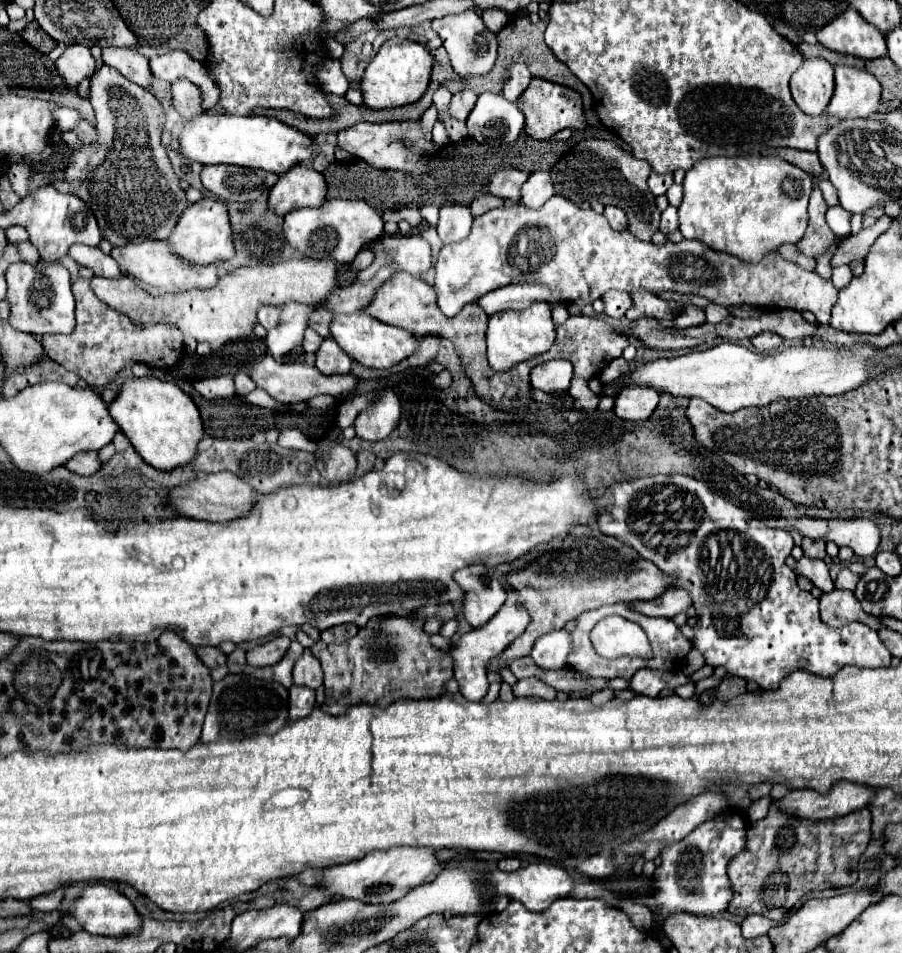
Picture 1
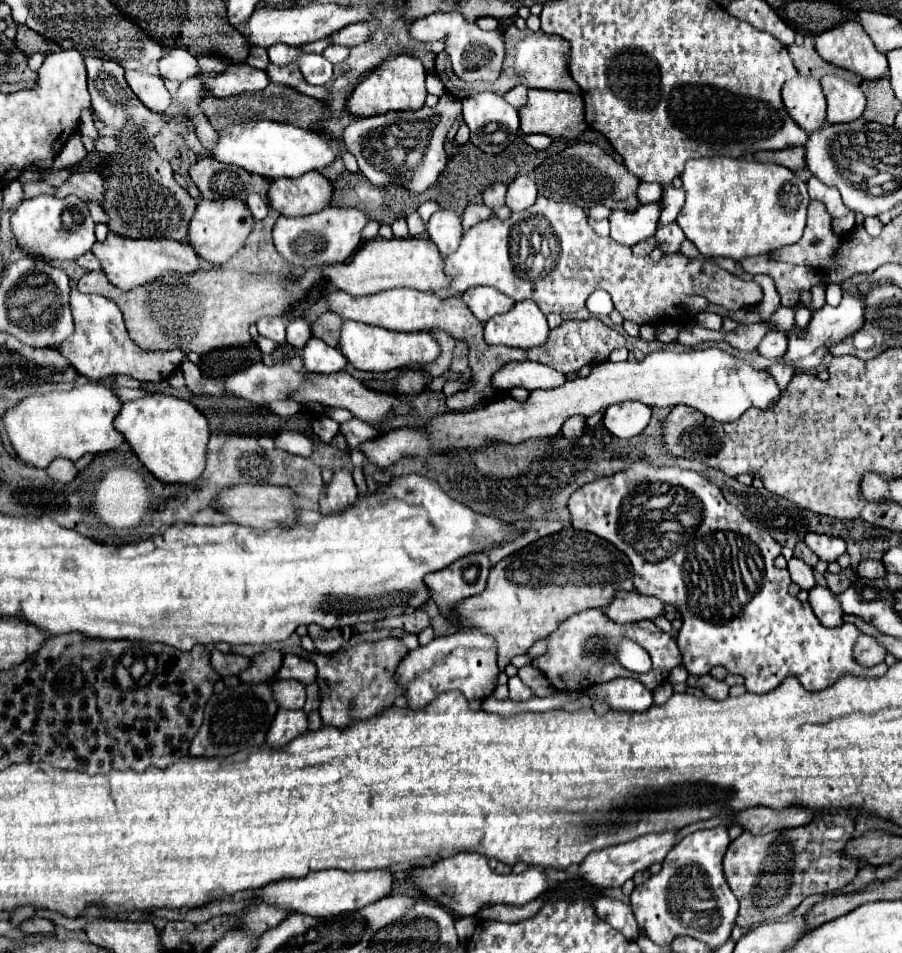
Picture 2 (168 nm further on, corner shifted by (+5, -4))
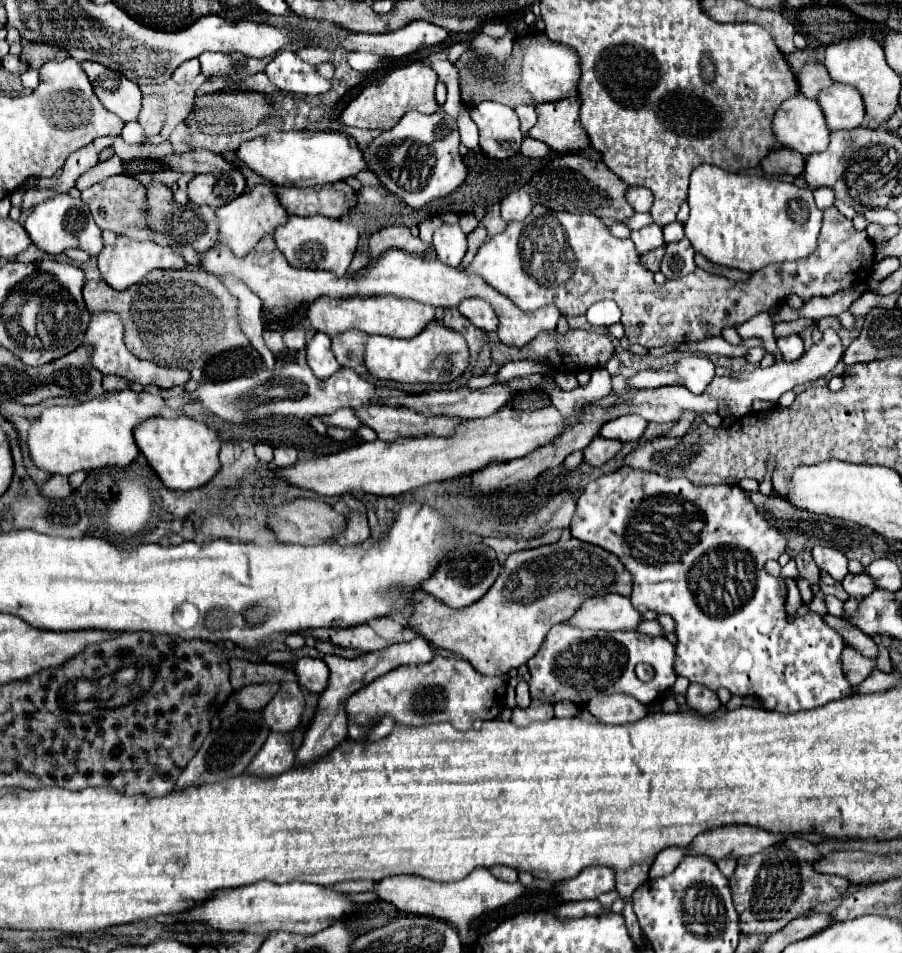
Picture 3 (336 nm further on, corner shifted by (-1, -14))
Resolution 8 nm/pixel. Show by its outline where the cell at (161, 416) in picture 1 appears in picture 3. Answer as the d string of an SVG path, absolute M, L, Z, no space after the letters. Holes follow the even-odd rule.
M152 417L142 421L134 429L134 439L140 453L148 459L150 467L158 473L164 487L170 491L192 491L204 487L220 469L218 451L220 439L216 431L212 431L206 423L196 421L192 417Z

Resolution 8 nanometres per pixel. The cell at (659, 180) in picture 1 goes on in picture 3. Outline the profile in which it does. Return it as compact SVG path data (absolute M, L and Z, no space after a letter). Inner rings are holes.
M630 187L626 193L626 199L634 207L634 211L638 211L638 213L648 213L654 203L652 191L648 191L644 187Z

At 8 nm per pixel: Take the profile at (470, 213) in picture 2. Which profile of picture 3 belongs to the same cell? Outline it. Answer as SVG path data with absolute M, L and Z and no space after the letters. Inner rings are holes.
M478 225L478 227L468 235L468 253L466 253L466 259L462 261L460 267L466 267L466 265L472 261L472 257L476 255L478 247L486 241L486 237L488 237L488 233L486 233L486 229L484 229L482 225Z

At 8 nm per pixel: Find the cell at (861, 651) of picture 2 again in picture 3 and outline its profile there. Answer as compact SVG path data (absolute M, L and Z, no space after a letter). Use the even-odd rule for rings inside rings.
M846 647L844 649L842 663L844 663L844 673L848 675L848 679L852 681L852 685L860 685L866 677L870 677L870 673L876 667L876 663L872 659L864 657L854 647Z

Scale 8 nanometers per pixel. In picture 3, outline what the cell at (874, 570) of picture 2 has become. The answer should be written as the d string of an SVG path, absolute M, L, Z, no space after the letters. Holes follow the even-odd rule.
M848 573L842 579L842 585L844 585L846 593L854 595L854 597L866 597L876 589L876 583L868 573L860 573L860 575L850 575Z

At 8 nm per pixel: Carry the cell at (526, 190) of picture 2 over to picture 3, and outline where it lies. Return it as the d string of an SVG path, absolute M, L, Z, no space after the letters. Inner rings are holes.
M520 189L502 199L502 217L506 221L524 221L530 215L532 207L534 203L530 195L524 189Z

